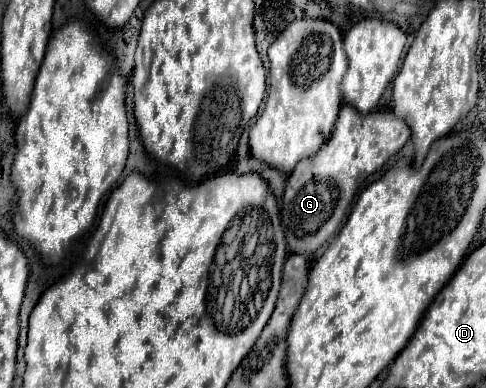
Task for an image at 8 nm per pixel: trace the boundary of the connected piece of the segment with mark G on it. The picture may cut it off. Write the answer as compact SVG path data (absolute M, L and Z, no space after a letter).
M342 105L332 137L314 157L302 159L288 175L282 199L282 227L288 235L290 253L314 253L330 241L340 229L342 219L364 179L396 155L408 139L408 123L392 111L372 111L370 115L360 115L352 105Z

